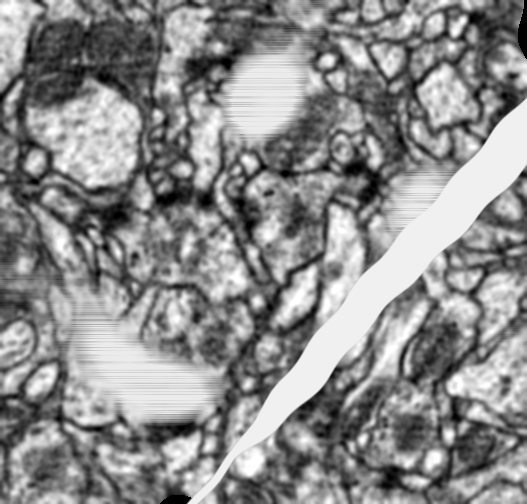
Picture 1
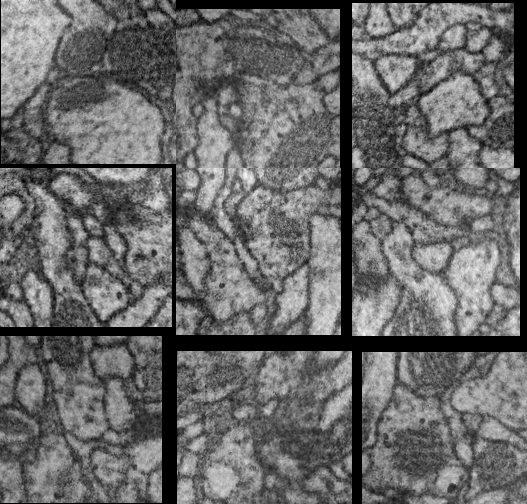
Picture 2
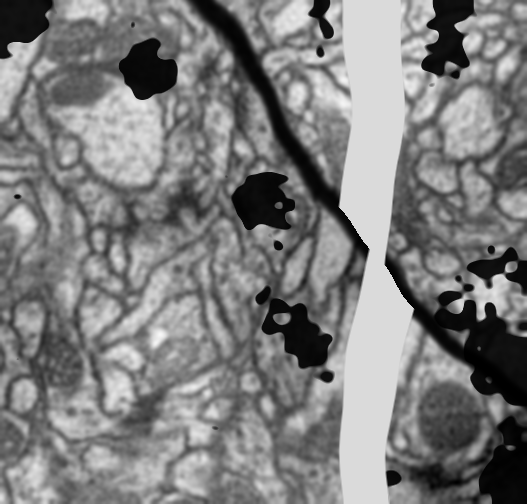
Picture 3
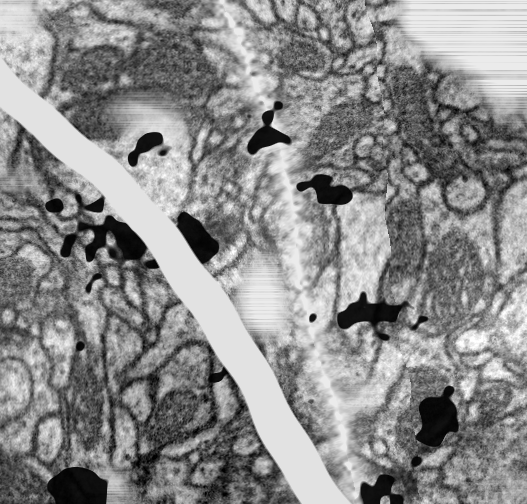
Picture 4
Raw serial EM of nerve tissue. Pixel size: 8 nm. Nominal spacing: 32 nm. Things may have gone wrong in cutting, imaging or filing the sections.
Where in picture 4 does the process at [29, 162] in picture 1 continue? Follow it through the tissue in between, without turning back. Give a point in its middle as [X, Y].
[68, 202]

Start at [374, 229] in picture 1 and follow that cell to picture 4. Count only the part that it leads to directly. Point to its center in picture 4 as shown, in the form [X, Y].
[398, 247]

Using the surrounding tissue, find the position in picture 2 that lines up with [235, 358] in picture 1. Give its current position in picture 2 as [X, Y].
[237, 385]

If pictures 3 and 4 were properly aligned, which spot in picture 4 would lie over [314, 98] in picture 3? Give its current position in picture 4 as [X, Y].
[386, 54]

